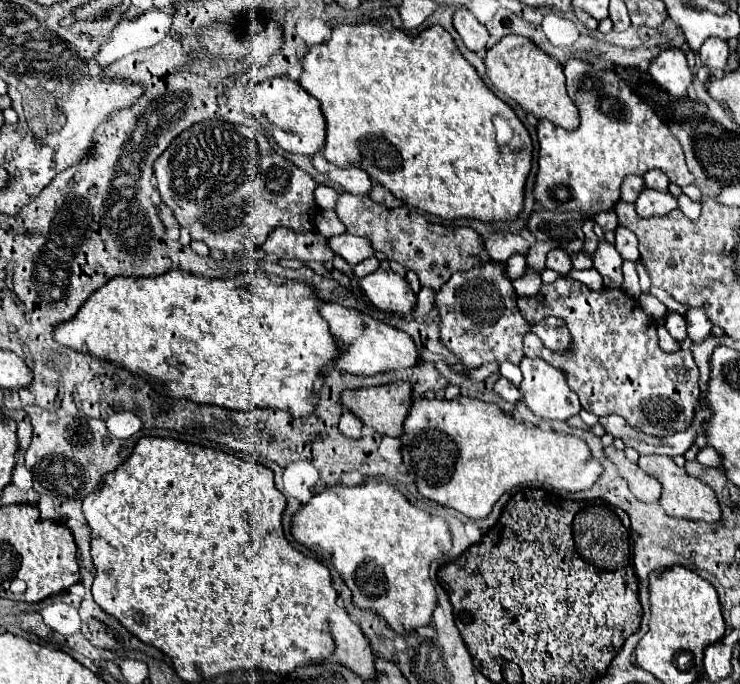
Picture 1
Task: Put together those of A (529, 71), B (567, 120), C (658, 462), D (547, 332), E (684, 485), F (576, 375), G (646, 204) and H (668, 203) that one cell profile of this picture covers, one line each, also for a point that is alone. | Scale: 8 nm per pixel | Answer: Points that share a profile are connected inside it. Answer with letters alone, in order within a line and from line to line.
A B
C E
D
F
G H

